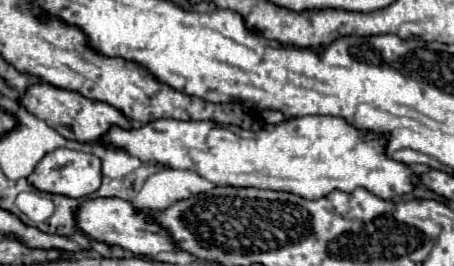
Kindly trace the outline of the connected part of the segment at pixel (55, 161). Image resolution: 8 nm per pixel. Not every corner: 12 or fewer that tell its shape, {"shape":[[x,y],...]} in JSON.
{"shape":[[57,148],[27,180],[85,198],[101,186],[101,158]]}

